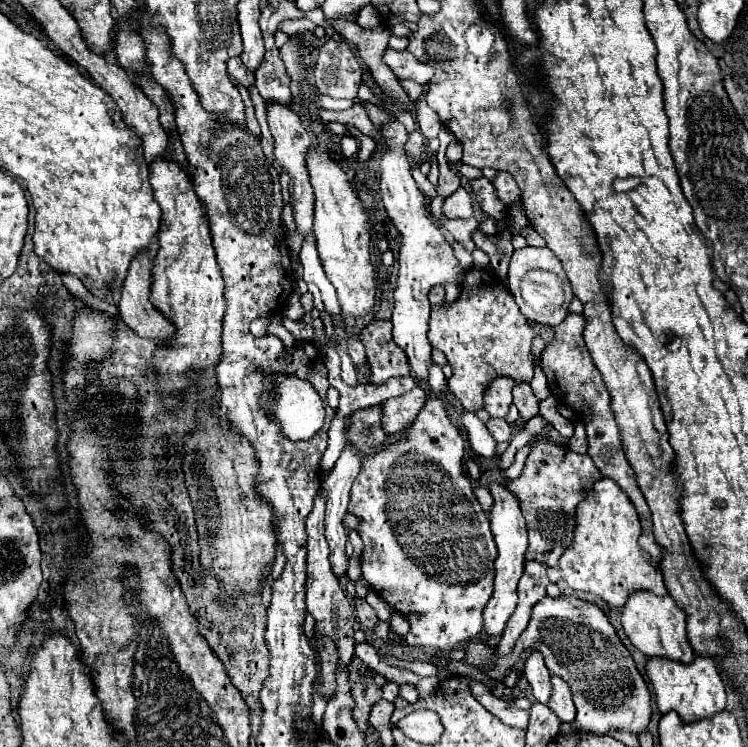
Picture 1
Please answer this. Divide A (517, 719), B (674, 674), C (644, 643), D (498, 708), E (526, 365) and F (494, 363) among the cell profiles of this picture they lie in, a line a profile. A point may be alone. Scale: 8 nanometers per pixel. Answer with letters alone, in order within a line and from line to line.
A D
B
C
E F

